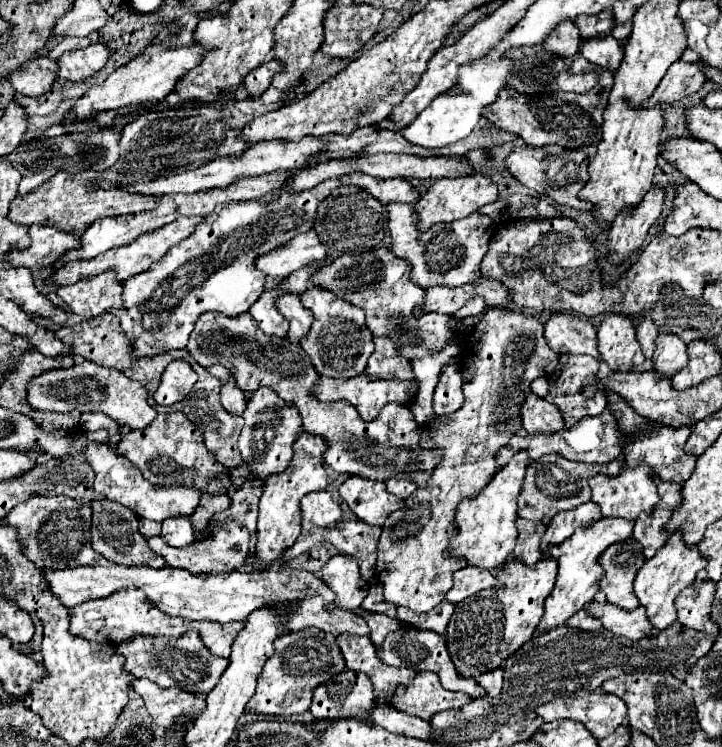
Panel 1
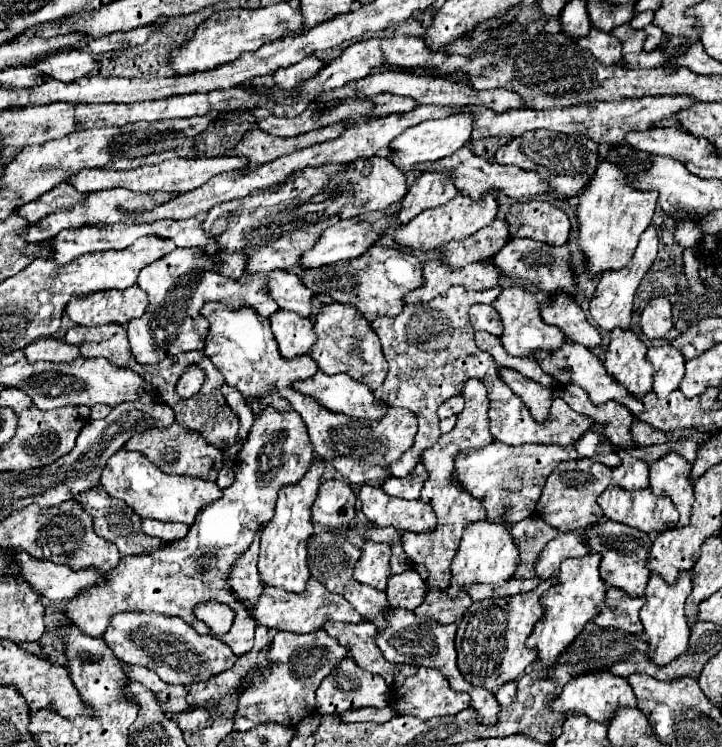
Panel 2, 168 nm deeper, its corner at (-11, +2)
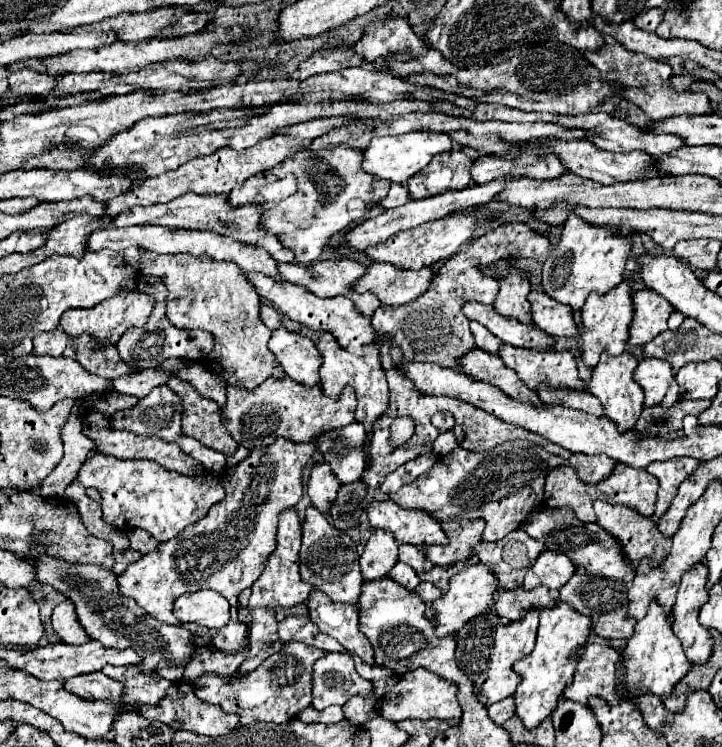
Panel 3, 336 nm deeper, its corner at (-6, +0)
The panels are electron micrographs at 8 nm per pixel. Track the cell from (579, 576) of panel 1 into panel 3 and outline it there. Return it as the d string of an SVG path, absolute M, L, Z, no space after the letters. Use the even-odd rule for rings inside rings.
M556 600L550 608L540 608L540 626L536 636L536 646L532 654L524 656L514 664L514 670L522 676L518 690L514 692L516 700L516 716L524 722L526 728L538 726L556 706L556 700L562 696L562 688L570 682L574 674L574 666L578 662L576 654L584 650L588 634L592 632L592 624L588 616L578 614L570 604Z

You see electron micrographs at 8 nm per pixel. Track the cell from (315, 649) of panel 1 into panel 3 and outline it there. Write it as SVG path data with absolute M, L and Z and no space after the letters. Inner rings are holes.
M284 642L280 652L266 658L246 678L230 680L214 674L204 674L194 682L192 688L200 700L218 704L228 714L238 714L242 726L250 726L254 722L282 724L286 720L294 720L298 712L312 704L312 666L324 654L326 650L318 650L302 642Z

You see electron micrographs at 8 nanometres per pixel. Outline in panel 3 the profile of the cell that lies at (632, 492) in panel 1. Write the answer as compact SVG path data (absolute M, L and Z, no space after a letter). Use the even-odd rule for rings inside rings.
M594 500L594 512L596 512L596 518L598 518L596 522L622 542L622 546L626 548L626 556L630 556L630 560L634 560L634 564L638 564L638 560L642 560L644 556L648 556L652 560L652 564L662 560L664 556L668 556L672 538L666 538L660 532L658 522L652 516L642 516L640 512L636 512L630 506L608 504L608 502L602 502L602 500Z

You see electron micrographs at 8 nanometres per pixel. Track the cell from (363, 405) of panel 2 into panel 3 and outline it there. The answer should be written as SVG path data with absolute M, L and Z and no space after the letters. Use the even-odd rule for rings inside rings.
M268 378L254 392L228 386L224 418L228 420L226 430L232 434L232 438L246 448L254 448L272 444L278 436L284 436L294 442L312 442L320 432L354 422L354 410L356 394L352 386L346 386L340 396L332 400L322 392L320 386L304 386L290 378Z

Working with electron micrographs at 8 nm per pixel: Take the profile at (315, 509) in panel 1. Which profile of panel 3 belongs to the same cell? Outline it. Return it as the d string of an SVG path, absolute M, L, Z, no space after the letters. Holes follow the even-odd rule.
M326 462L312 468L310 480L308 480L308 496L312 500L312 506L318 508L318 512L330 514L330 508L336 502L338 488L340 488L340 482L332 474Z

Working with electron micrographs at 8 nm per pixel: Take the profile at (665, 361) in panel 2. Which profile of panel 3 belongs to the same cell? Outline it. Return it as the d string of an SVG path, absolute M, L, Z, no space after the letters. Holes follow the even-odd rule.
M642 358L634 372L634 380L642 386L646 394L644 406L654 406L662 402L668 386L674 380L674 372L666 360Z

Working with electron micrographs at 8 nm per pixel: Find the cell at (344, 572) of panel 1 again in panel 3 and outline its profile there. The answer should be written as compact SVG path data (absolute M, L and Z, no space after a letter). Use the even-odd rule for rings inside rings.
M376 530L364 546L360 568L364 580L380 580L390 574L398 560L398 542L386 530Z

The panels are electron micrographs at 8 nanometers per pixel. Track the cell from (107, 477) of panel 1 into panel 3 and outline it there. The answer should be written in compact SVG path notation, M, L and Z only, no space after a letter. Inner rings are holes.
M106 454L90 456L78 470L82 486L96 488L102 494L104 520L118 530L144 528L156 540L172 540L186 526L206 516L208 508L224 498L222 480L208 474L208 482L198 476L184 476L164 470L152 460L120 460Z

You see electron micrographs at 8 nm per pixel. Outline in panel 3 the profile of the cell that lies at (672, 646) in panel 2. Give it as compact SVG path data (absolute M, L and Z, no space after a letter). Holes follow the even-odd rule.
M652 600L646 616L636 622L634 636L624 648L626 678L622 686L626 688L630 698L634 698L640 690L650 690L658 696L668 696L674 690L674 684L686 676L690 666L692 664L686 660L686 654L682 652L682 646L678 644L678 638L672 632L672 614L666 614L658 600Z

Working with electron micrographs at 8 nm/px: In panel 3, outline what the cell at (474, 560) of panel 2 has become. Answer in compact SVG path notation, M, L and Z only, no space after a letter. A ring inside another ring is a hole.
M476 562L468 568L464 568L462 572L454 574L450 578L448 592L442 594L432 606L436 612L436 636L454 634L462 628L462 624L466 624L466 620L472 620L474 616L488 612L494 604L492 594L496 592L496 588L498 588L498 574L492 570L492 566L488 566L484 562Z

